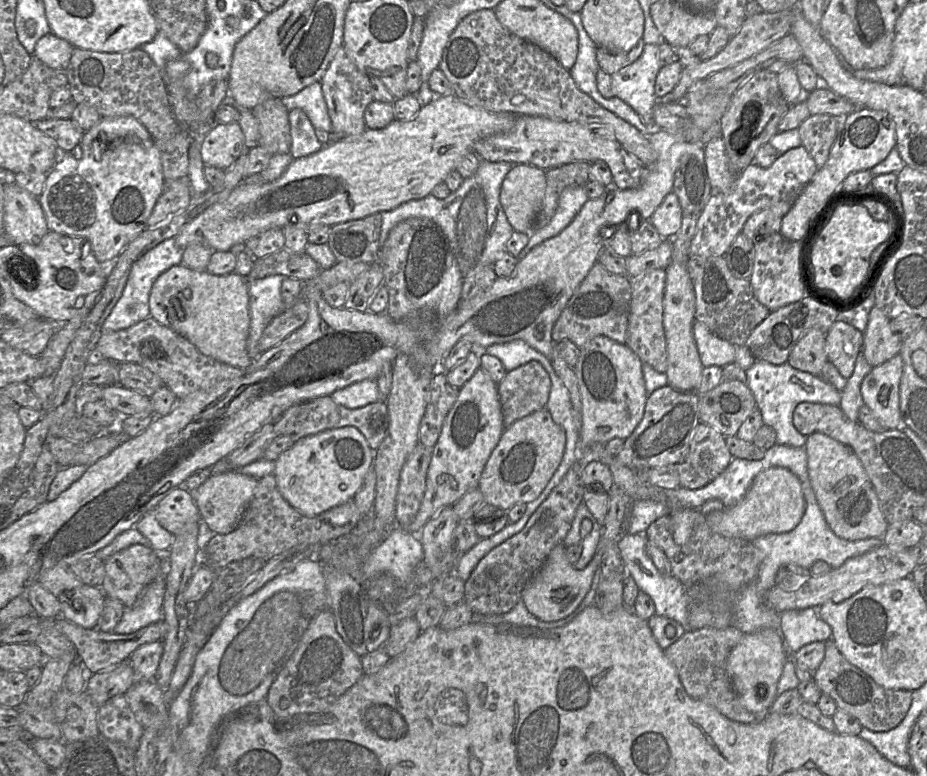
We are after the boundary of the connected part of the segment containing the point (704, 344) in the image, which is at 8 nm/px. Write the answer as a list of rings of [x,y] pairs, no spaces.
[[[694,321],[692,331],[703,367],[725,367],[735,361],[734,344],[713,334],[700,321]]]

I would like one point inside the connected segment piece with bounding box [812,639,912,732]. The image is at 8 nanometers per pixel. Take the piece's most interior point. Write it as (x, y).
(878, 709)

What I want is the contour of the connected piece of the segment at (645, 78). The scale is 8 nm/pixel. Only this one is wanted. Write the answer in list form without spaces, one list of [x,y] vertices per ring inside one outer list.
[[[645,44],[637,60],[611,76],[614,96],[631,106],[643,123],[653,128],[653,133],[661,129],[653,120],[653,109],[658,102],[655,83],[661,68],[658,52],[659,44]]]

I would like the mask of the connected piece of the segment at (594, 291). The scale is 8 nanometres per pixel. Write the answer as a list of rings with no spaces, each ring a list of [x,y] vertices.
[[[596,262],[556,320],[552,340],[554,343],[570,340],[581,348],[595,336],[603,335],[625,344],[631,297],[631,279],[626,275],[612,274]]]

